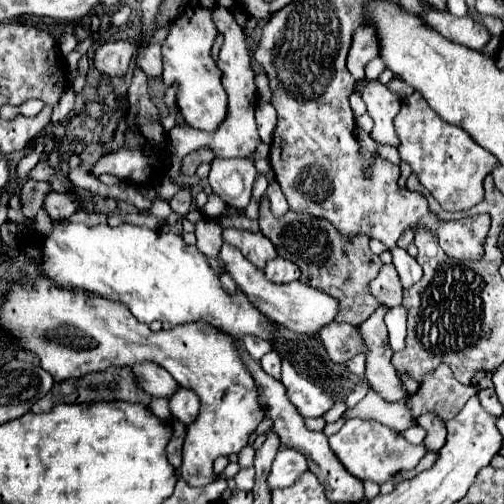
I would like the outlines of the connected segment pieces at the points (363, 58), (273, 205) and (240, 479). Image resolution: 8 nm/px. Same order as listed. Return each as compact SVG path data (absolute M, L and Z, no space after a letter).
M359 27L353 33L353 41L351 41L349 57L347 57L347 69L355 79L363 79L363 69L365 69L367 61L371 61L373 57L379 55L377 47L379 47L379 43L377 43L373 29Z
M271 183L271 185L267 187L267 197L269 197L269 209L271 209L273 215L283 217L283 215L289 211L287 201L285 201L285 195L283 195L283 191L279 189L277 183Z
M251 466L242 468L233 479L237 488L250 491L254 486L254 477L255 469Z

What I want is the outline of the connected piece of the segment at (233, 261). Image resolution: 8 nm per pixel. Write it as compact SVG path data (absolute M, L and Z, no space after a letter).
M223 243L221 249L219 249L219 261L223 263L223 271L229 273L233 277L233 281L237 283L237 289L243 291L249 301L253 301L253 305L265 313L271 321L279 323L279 325L285 325L289 327L291 331L297 331L297 333L317 333L323 325L331 323L333 317L337 315L337 301L323 293L323 291L317 291L301 281L293 281L293 283L285 283L285 285L277 285L277 283L271 283L265 273L261 269L257 269L255 265L251 265L237 247L229 245L229 243Z

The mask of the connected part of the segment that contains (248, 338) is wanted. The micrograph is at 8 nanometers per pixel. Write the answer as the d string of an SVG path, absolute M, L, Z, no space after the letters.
M243 335L243 345L247 347L247 351L251 353L251 357L253 359L261 359L265 353L269 353L271 351L271 343L269 341L265 341L265 339L261 339L261 337L255 337L255 335Z

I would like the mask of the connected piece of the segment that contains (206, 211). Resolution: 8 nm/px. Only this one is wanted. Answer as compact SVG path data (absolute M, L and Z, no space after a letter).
M211 193L209 199L207 199L207 203L201 207L201 213L205 217L211 217L211 219L217 219L223 211L225 211L225 203L215 193Z

